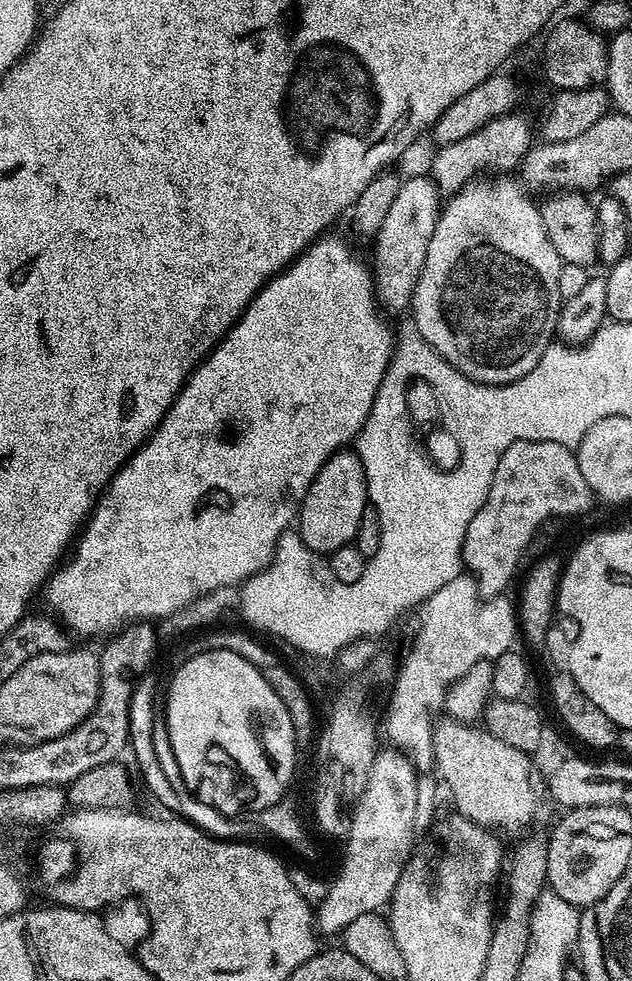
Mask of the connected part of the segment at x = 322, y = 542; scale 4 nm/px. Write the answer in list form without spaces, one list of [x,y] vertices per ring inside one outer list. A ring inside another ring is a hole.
[[[355,450],[335,452],[322,470],[318,470],[300,504],[298,531],[302,542],[312,552],[337,552],[342,546],[355,541],[363,512],[369,507],[366,470],[362,470],[360,455]]]

